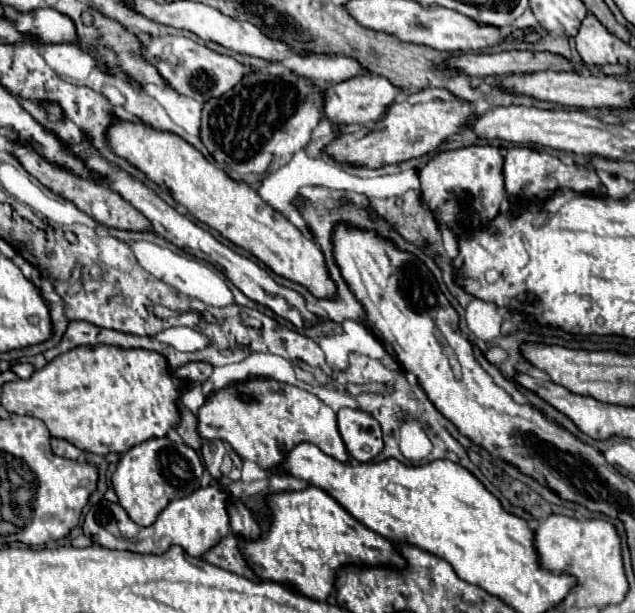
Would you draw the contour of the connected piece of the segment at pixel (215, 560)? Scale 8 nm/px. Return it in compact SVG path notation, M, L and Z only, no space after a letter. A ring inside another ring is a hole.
M228 535L224 537L216 547L212 547L204 557L204 561L210 561L212 565L218 565L226 571L232 571L232 573L238 573L238 575L244 575L246 579L252 579L252 581L260 581L260 577L256 575L256 571L248 565L248 559L244 557L242 549L240 549L240 541L238 537L234 535Z

